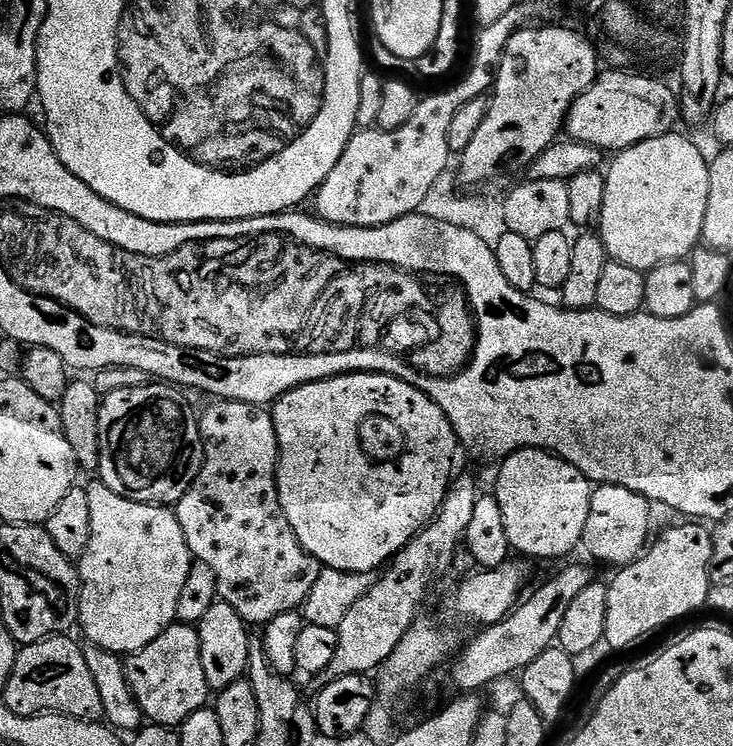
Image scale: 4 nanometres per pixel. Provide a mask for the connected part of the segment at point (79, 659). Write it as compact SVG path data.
M67 635L51 636L49 640L40 640L37 644L25 644L17 651L14 670L8 679L6 690L2 694L2 703L11 712L19 716L38 716L55 714L57 716L72 716L75 720L99 721L104 715L102 698L98 694L98 686L94 677L86 667L84 648L68 640Z

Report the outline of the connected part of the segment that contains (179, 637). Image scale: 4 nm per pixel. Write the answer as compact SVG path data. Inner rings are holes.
M173 622L162 634L158 634L158 638L154 638L154 642L150 642L150 646L131 653L124 660L124 670L130 690L138 702L138 706L144 712L145 721L176 728L183 724L186 718L190 718L190 714L194 714L199 708L205 707L209 703L210 689L206 682L206 673L202 670L200 634L191 624Z

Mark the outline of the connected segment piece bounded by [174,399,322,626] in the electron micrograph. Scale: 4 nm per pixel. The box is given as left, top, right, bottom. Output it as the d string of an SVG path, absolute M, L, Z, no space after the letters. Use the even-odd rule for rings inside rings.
M217 399L215 402L212 402L212 405L205 412L201 411L199 413L198 419L200 421L200 437L204 443L204 465L200 468L198 478L192 483L192 488L186 490L186 494L174 506L174 511L178 518L178 526L182 526L182 534L186 534L186 546L192 551L193 557L199 563L210 566L210 570L214 570L219 599L225 604L234 606L234 610L238 610L238 614L243 618L245 624L249 626L255 626L255 624L263 626L270 623L274 618L278 618L278 614L295 612L307 602L314 582L318 582L322 566L314 557L309 556L305 552L304 547L300 545L294 530L290 530L290 522L286 522L286 514L282 514L282 506L278 502L276 463L280 457L280 447L276 445L276 427L272 421L271 411L264 406L243 404L237 400Z

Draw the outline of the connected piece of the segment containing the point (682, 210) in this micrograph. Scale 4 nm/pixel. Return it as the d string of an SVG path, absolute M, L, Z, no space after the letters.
M679 131L667 132L665 136L650 138L646 142L638 142L634 146L625 148L623 152L615 153L612 165L609 163L606 168L606 202L602 206L602 218L598 225L598 235L608 251L609 261L621 264L622 266L634 266L634 270L642 273L649 273L657 268L659 264L665 264L671 260L684 260L691 257L692 249L701 243L704 234L704 219L706 218L706 202L710 198L710 174L708 173L709 161L687 140L679 136Z

